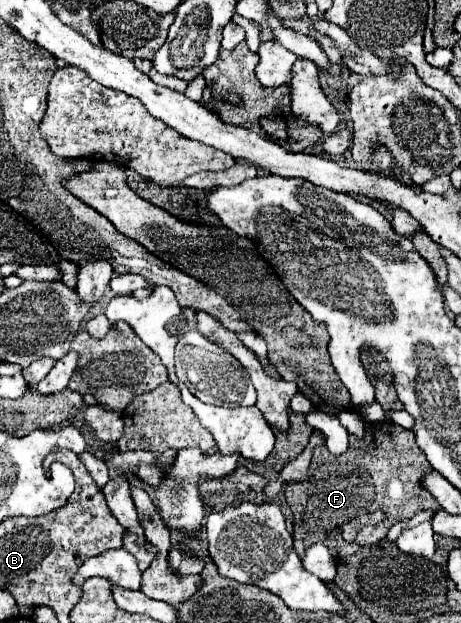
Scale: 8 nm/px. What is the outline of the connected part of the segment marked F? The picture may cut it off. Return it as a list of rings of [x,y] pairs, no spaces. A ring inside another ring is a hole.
[[[388,418],[382,420],[382,422],[366,424],[366,436],[362,440],[356,440],[354,436],[350,436],[348,452],[342,454],[342,456],[332,456],[326,450],[326,446],[320,446],[314,452],[314,460],[310,464],[308,478],[302,480],[302,482],[288,482],[286,490],[284,490],[286,502],[290,504],[290,510],[294,514],[294,534],[292,536],[294,536],[294,550],[296,550],[296,554],[302,558],[312,544],[322,542],[322,544],[326,544],[326,548],[330,550],[330,554],[334,558],[344,558],[344,556],[354,554],[360,546],[378,544],[386,536],[388,528],[394,522],[400,520],[400,514],[410,514],[410,518],[412,518],[420,510],[438,512],[440,510],[438,502],[434,500],[434,496],[422,484],[424,476],[430,474],[430,472],[432,472],[432,466],[428,464],[424,452],[416,446],[414,434],[404,430],[404,428],[400,428],[400,426],[396,426]],[[366,510],[382,510],[386,514],[386,518],[378,526],[368,526],[366,530],[362,530],[356,542],[352,542],[352,544],[346,542],[342,538],[342,526],[348,520],[352,520],[354,516],[366,514]]]

